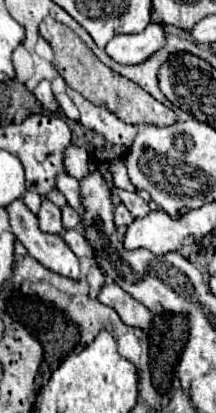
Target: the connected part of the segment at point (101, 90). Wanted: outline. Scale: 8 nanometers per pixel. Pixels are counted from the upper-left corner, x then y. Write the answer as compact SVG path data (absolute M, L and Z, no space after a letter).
M46 17L40 23L40 35L52 45L54 51L54 67L64 77L68 87L78 91L82 97L86 97L94 105L104 105L108 111L116 113L118 119L122 119L128 125L156 125L156 127L168 127L176 123L176 113L168 109L166 105L158 103L152 95L146 95L142 87L136 83L130 83L130 79L122 79L122 75L110 71L86 45L80 41L80 37L68 29L66 25Z

